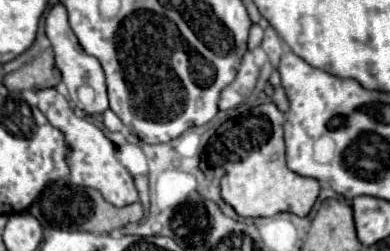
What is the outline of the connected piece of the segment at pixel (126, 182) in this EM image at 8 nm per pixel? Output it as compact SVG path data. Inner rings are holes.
M46 88L46 90L38 90L38 108L40 112L48 118L48 122L52 126L56 126L62 134L64 140L68 142L68 180L76 186L90 186L100 190L100 194L104 196L104 200L108 200L112 206L122 208L134 202L140 202L134 178L130 176L130 172L126 170L126 166L116 158L116 146L108 140L108 136L94 124L90 124L84 118L78 118L74 114L74 110L70 108L68 100L64 96L60 96L54 88Z

